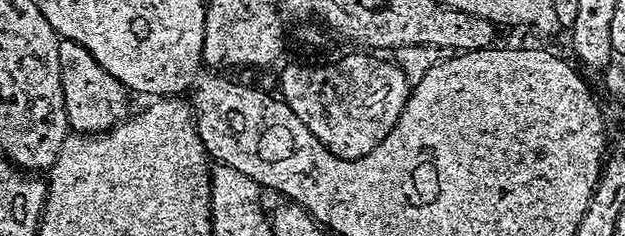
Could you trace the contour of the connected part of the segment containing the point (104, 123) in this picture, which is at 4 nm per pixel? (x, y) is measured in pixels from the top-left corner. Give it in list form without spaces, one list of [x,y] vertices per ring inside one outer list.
[[[72,37],[59,40],[59,60],[61,61],[61,85],[67,125],[72,132],[110,132],[124,118],[127,103],[123,100],[121,84],[115,76],[106,71],[93,57],[93,53]]]

